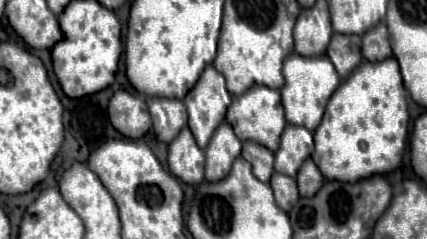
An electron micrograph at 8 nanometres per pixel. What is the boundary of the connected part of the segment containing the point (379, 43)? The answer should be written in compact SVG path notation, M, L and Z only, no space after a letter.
M384 22L376 24L374 28L370 28L364 36L362 36L362 54L366 60L384 60L388 56L392 56L392 46L390 46L390 38L388 38L388 28Z

